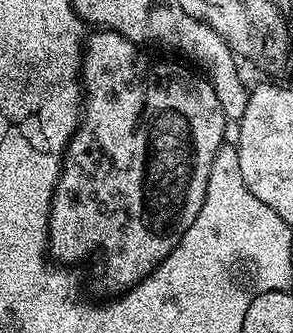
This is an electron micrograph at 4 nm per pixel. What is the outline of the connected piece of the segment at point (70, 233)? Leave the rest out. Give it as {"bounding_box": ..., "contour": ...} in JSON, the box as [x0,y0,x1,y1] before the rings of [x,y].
{"bounding_box":[49,28,228,291],"contour":[[[99,28],[91,37],[89,34],[85,38],[80,64],[84,100],[80,110],[78,130],[71,135],[70,141],[66,145],[66,153],[62,156],[62,171],[58,175],[58,182],[50,200],[49,256],[63,266],[74,267],[77,266],[77,261],[86,261],[94,252],[98,252],[102,256],[102,265],[106,268],[102,277],[106,280],[108,288],[118,289],[114,291],[131,289],[136,282],[143,281],[176,248],[184,231],[188,227],[192,227],[192,219],[196,219],[196,215],[200,215],[200,207],[204,203],[204,195],[208,187],[208,175],[212,171],[212,163],[216,159],[218,148],[224,144],[225,137],[222,136],[225,135],[226,128],[228,128],[226,116],[220,107],[220,99],[205,76],[199,75],[193,68],[187,67],[185,64],[182,64],[183,66],[169,65],[166,61],[153,61],[146,53],[149,52],[143,51],[133,41],[112,29]]]}

